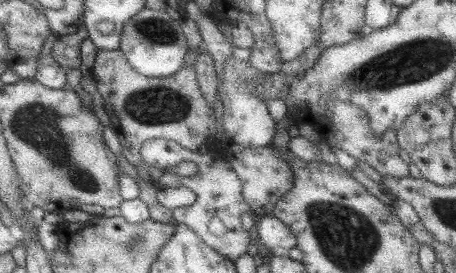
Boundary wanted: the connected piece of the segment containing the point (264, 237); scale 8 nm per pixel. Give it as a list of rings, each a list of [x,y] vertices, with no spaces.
[[[274,216],[257,217],[255,228],[261,245],[269,250],[285,249],[288,251],[296,247],[295,236]]]

